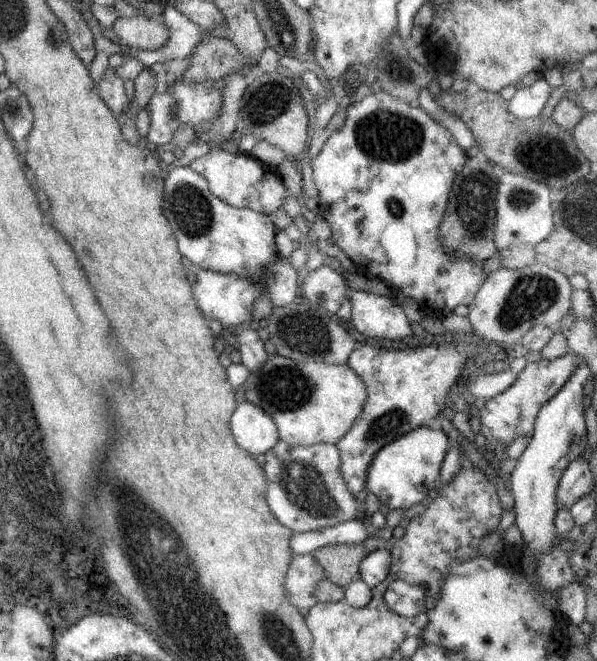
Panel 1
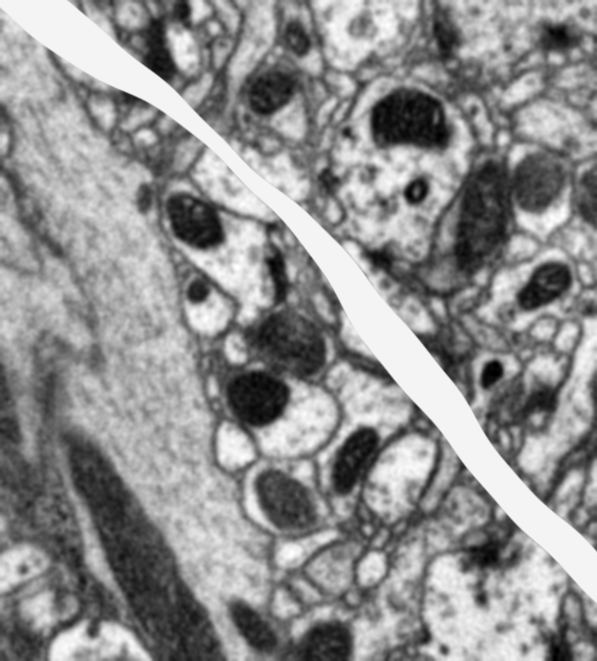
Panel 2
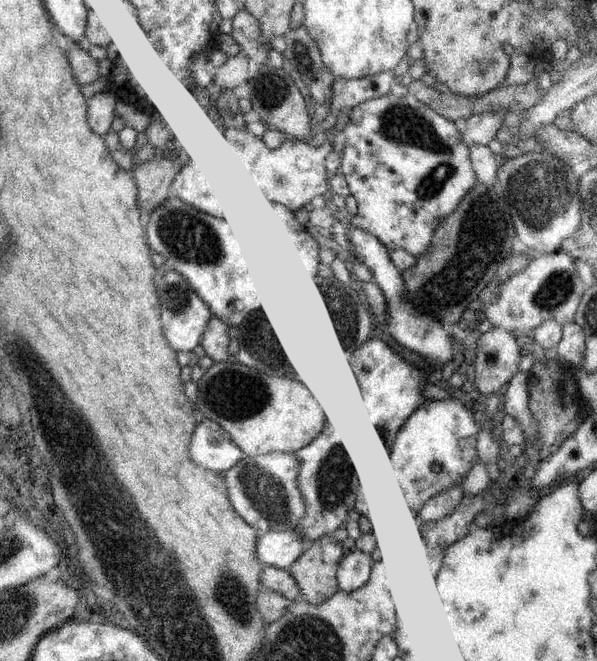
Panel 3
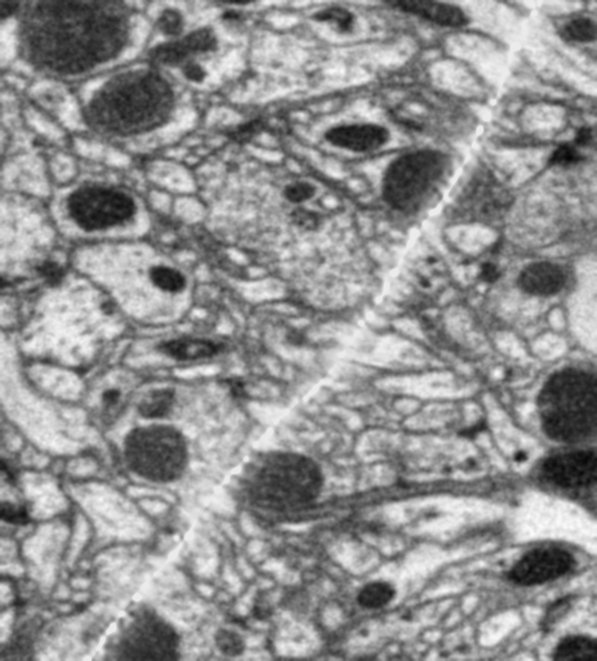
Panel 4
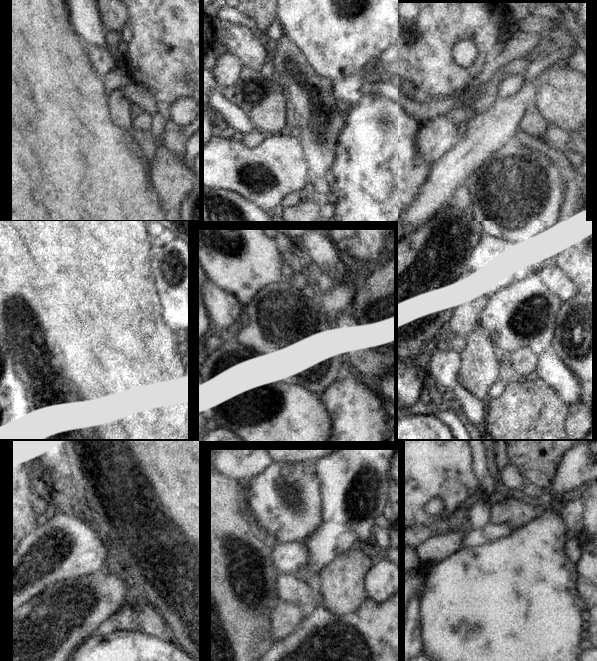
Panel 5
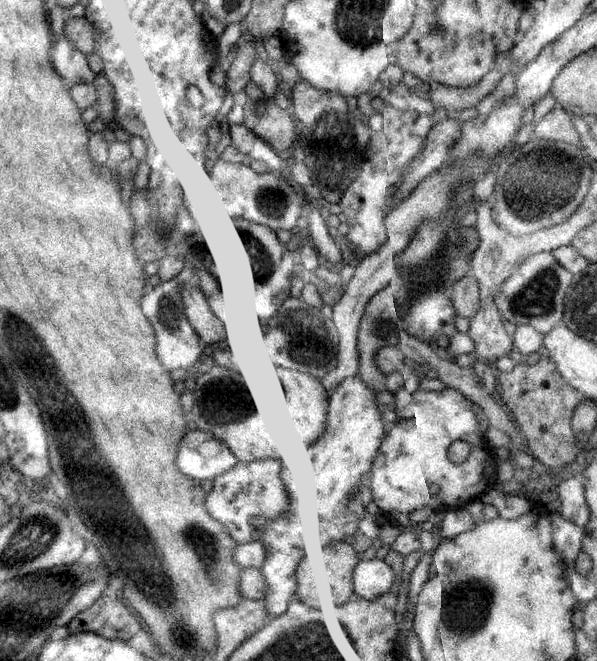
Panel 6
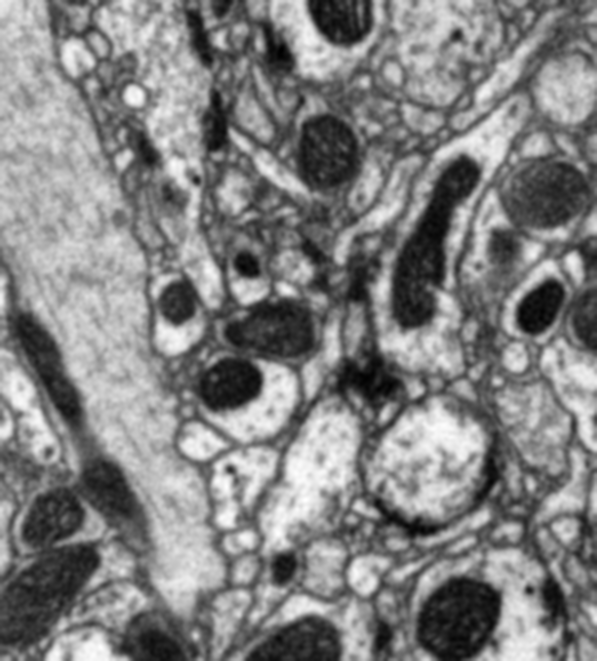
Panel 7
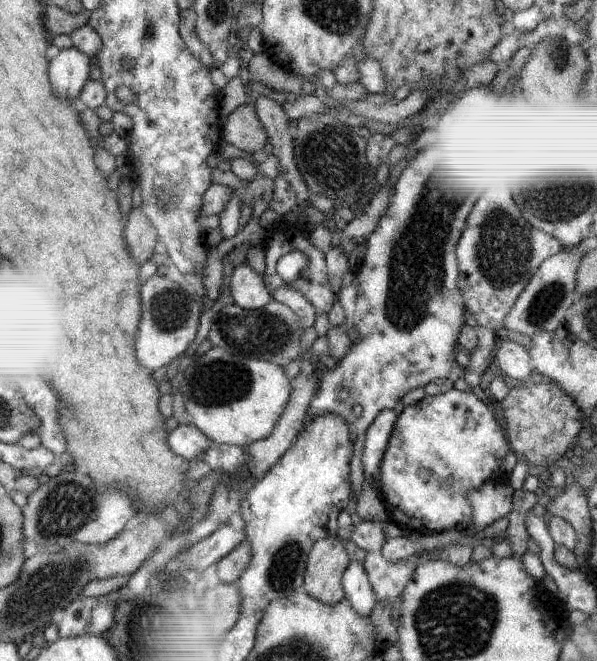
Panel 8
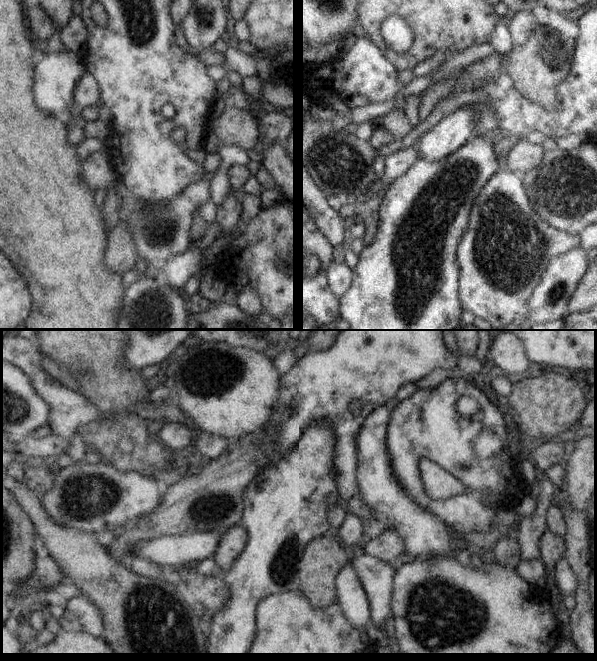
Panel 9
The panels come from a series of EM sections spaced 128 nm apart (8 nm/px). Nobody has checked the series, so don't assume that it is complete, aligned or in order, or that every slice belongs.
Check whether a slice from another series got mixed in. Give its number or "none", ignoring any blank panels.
4

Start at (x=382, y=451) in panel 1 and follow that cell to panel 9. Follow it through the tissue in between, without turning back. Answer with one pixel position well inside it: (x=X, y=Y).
(x=426, y=425)

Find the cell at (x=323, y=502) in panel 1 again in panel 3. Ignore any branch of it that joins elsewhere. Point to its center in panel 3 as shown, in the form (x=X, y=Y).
(x=261, y=489)

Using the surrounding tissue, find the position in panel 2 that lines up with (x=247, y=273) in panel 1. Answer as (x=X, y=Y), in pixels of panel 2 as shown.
(x=241, y=279)

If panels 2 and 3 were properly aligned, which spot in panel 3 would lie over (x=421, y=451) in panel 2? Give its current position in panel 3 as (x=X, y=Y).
(x=448, y=431)

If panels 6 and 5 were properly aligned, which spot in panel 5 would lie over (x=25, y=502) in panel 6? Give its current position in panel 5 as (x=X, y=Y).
(x=50, y=504)

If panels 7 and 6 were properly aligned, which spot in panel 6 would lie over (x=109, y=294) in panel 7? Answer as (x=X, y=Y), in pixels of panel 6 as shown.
(x=99, y=310)

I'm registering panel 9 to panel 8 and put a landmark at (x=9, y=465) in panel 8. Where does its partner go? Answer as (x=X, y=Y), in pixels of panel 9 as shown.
(x=12, y=456)

